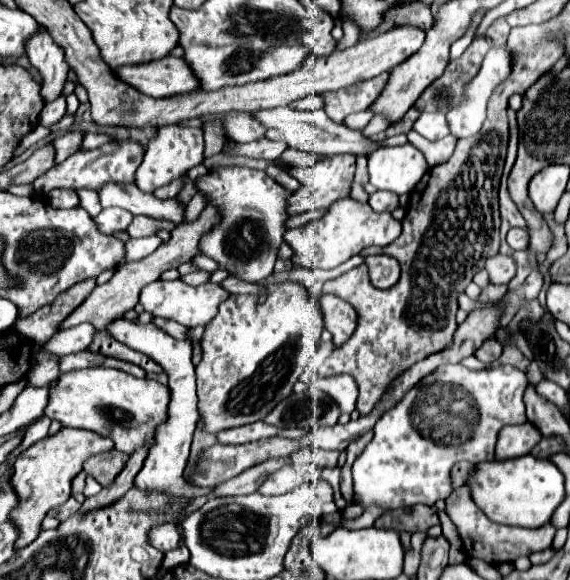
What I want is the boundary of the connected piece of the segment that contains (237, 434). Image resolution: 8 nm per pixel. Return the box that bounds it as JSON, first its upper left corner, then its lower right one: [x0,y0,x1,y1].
[217,422,279,444]

